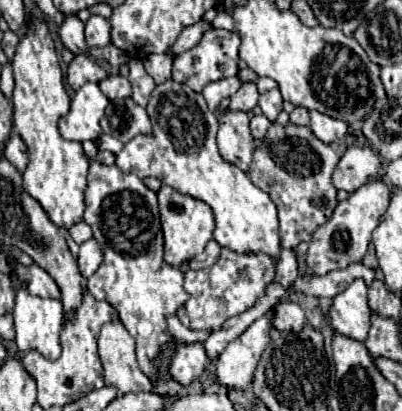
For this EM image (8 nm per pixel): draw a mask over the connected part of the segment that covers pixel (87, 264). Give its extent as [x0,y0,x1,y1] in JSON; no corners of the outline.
[78,237,104,279]

